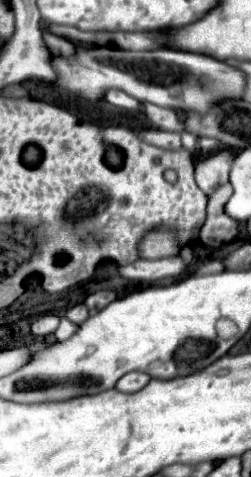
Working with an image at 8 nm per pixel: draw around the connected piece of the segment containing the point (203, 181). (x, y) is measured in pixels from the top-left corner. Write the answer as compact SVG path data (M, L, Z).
M222 150L206 159L199 159L195 162L196 183L208 198L220 186L230 184L228 170L230 170L232 156L234 156L232 150Z

